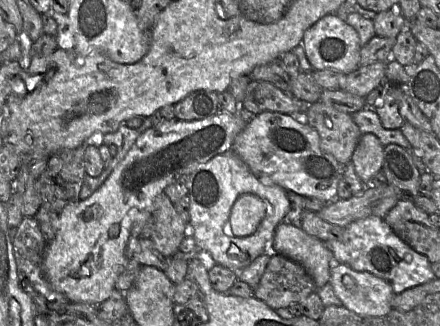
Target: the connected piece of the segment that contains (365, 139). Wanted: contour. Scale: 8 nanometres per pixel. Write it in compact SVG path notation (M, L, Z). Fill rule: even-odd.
M374 134L361 135L351 162L354 165L356 174L364 184L381 170L383 150L384 146Z

